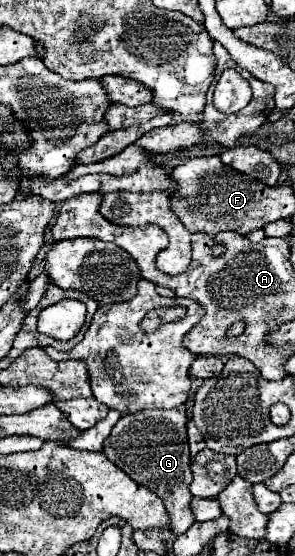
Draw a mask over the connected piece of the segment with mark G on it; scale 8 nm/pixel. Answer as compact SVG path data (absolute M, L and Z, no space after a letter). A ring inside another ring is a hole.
M186 406L168 408L168 410L142 410L140 414L126 414L112 428L110 436L104 442L104 454L122 468L134 482L150 488L158 498L164 500L164 506L170 514L170 528L176 534L186 532L194 524L190 512L190 448L186 442Z

